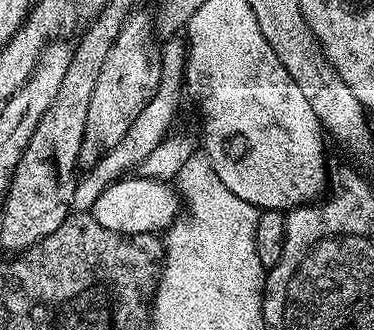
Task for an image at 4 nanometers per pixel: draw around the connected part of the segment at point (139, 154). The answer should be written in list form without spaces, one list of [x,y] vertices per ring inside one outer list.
[[[181,36],[167,38],[163,49],[161,47],[159,54],[159,63],[161,65],[161,79],[158,82],[158,89],[153,97],[147,100],[142,107],[140,115],[136,117],[128,132],[120,139],[119,144],[112,150],[107,151],[97,163],[93,164],[86,175],[79,178],[78,185],[73,191],[72,203],[86,203],[96,199],[104,189],[108,188],[114,182],[118,182],[126,174],[133,172],[146,157],[156,149],[168,136],[180,103],[180,93],[182,94],[185,82],[186,53],[188,45]]]

